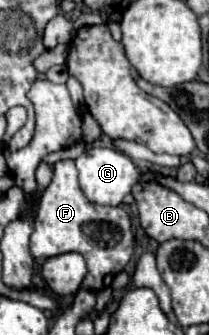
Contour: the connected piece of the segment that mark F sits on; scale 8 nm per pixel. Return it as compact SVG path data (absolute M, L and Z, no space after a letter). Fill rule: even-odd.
M72 159L56 161L52 169L54 177L42 193L34 215L30 253L36 259L48 259L70 251L80 253L88 263L84 287L90 291L100 291L112 283L114 275L120 273L132 257L134 233L130 217L122 207L102 207L90 203L78 187L78 171Z

